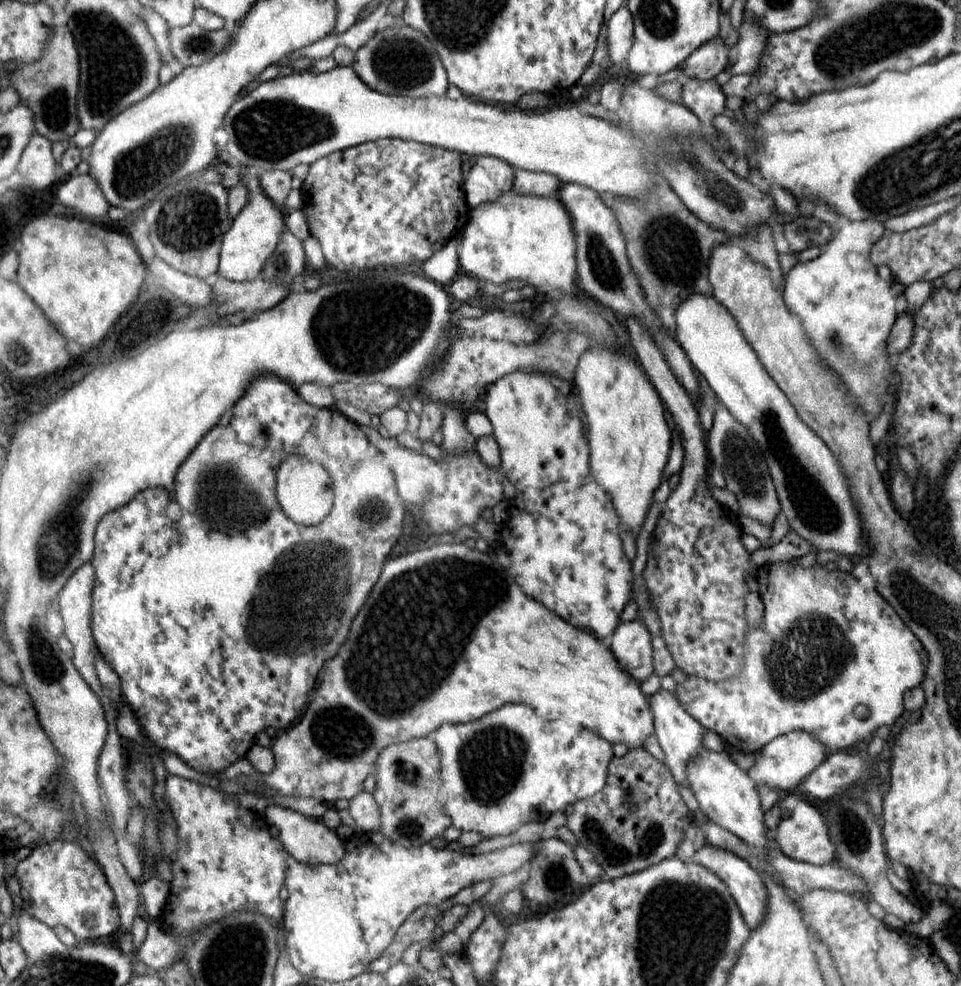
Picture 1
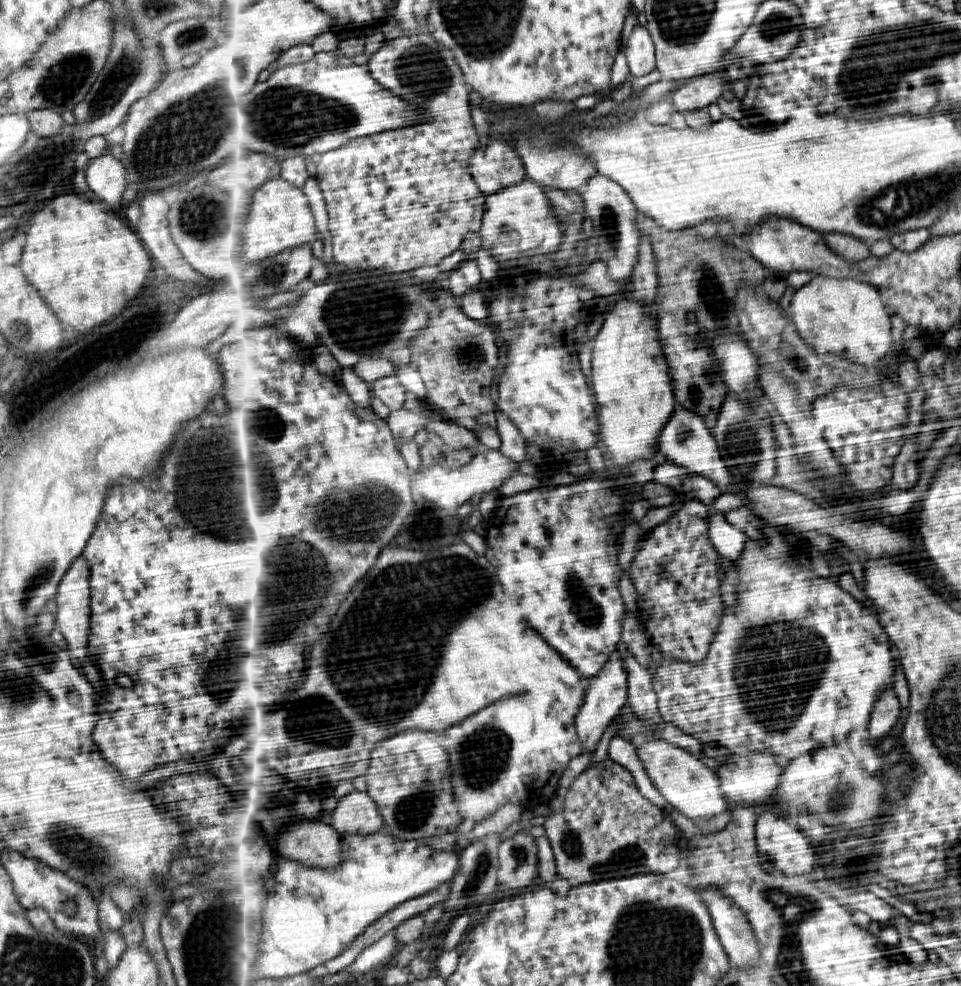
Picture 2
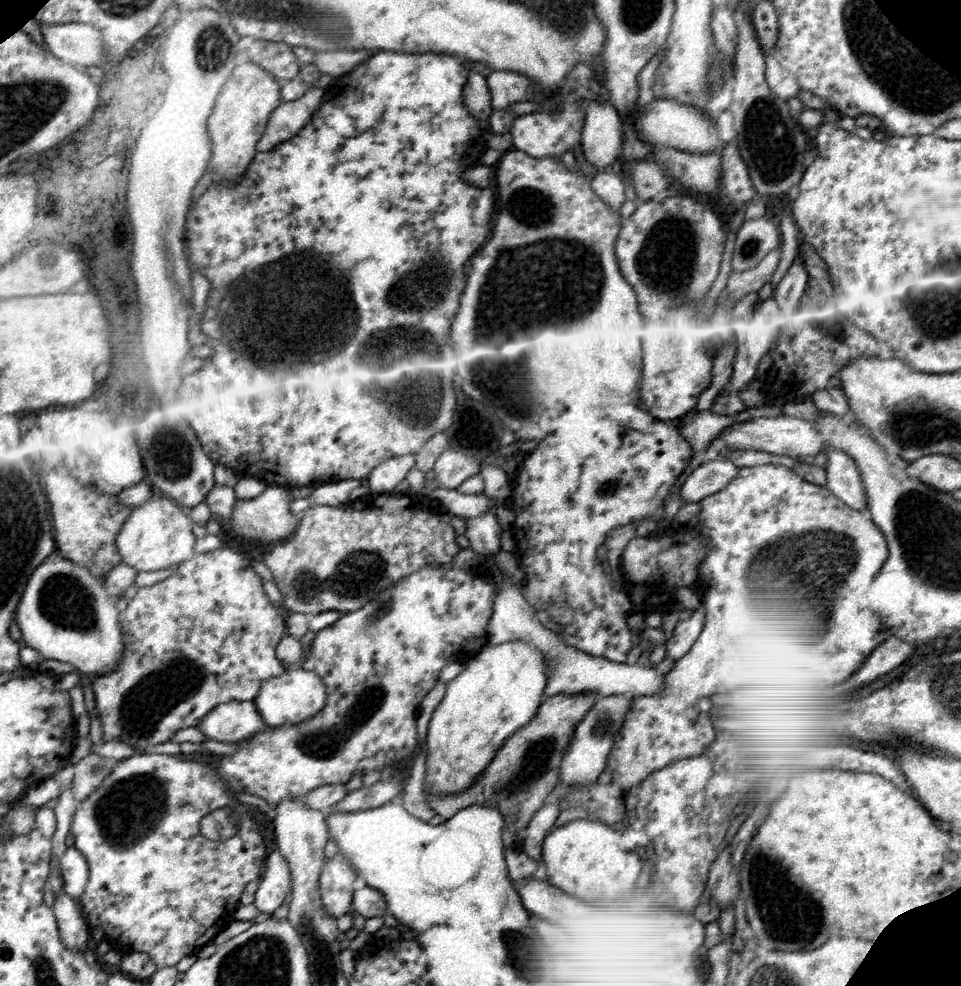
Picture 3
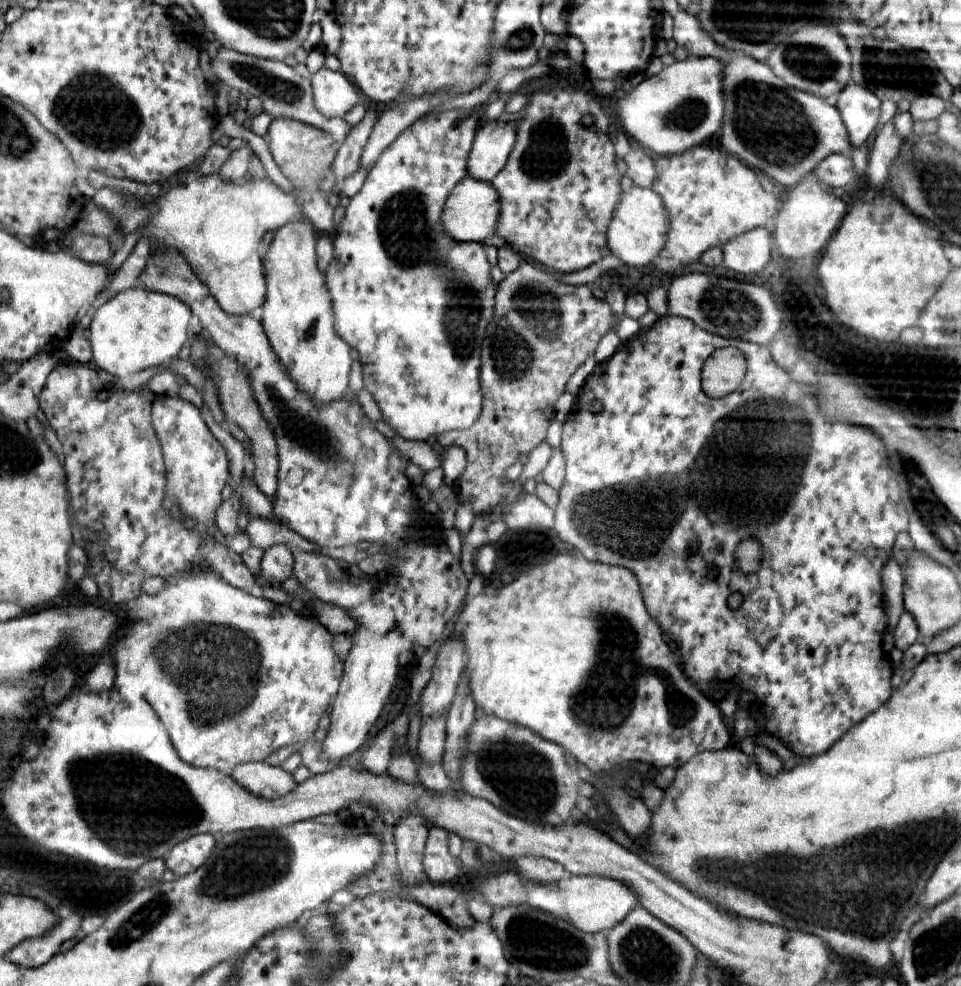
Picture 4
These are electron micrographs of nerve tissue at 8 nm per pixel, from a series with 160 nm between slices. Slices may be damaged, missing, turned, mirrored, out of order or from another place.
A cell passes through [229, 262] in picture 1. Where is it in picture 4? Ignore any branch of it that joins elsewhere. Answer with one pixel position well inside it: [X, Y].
[636, 231]

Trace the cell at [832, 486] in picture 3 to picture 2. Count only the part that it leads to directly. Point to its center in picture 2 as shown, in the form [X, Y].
[749, 780]

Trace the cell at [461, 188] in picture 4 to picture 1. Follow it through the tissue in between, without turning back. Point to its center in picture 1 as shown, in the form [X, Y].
[529, 238]

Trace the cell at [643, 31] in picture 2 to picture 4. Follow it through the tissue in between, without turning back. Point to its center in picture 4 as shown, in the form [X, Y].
[332, 95]

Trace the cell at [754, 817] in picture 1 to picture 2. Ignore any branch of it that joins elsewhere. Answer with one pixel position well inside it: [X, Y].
[696, 792]

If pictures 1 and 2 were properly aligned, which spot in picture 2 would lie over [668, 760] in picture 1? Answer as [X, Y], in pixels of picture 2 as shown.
[655, 765]

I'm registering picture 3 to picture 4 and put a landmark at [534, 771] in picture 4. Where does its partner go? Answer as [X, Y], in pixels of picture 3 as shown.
[653, 265]

